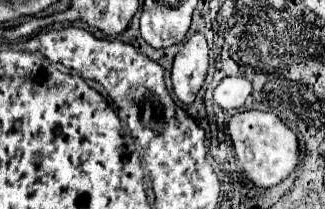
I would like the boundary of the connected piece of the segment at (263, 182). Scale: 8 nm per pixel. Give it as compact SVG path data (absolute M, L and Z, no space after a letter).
M259 110L239 112L229 120L227 130L229 130L229 136L233 140L235 156L243 164L247 178L253 180L255 186L259 186L259 188L277 186L295 170L297 160L299 160L297 136L275 114L259 112Z

